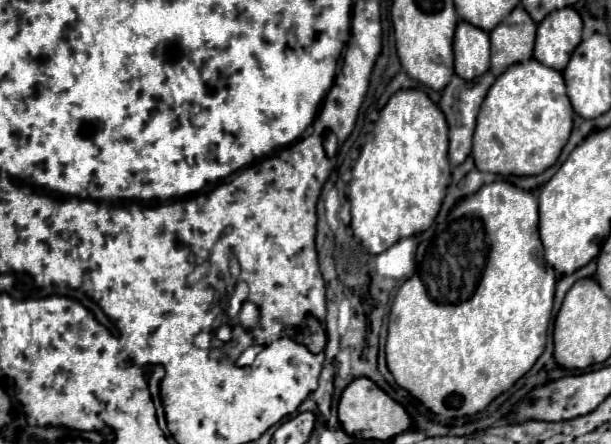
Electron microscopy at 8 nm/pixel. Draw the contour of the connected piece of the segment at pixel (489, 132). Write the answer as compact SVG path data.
M535 59L515 63L495 79L495 83L491 85L481 105L477 127L475 127L475 137L473 137L475 165L479 171L487 171L487 173L539 175L557 161L563 145L569 139L571 127L573 127L573 109L571 109L571 101L565 91L563 73L551 67L545 67L543 63Z

